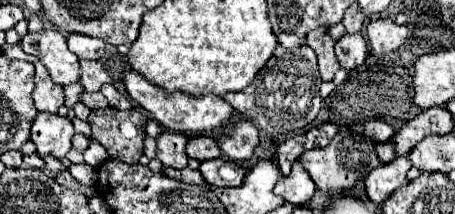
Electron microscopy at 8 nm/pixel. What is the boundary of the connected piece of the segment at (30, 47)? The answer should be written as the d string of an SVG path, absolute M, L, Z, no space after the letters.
M43 29L37 35L27 33L21 39L23 51L33 51L47 67L53 83L67 87L81 79L79 57L67 49L67 37L55 29Z

